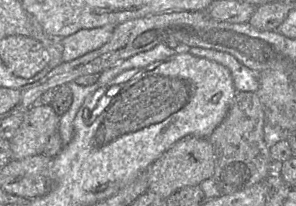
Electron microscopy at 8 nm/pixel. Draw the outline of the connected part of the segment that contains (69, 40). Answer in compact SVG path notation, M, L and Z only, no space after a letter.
M105 25L99 28L81 29L63 37L62 61L69 62L101 48L110 40L114 29L114 25Z

